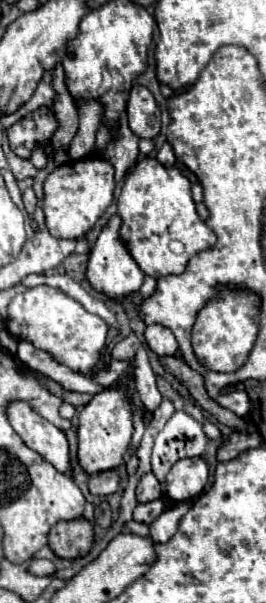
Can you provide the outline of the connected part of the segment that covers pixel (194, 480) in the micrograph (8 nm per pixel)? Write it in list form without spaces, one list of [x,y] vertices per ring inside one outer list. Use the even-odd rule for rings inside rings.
[[[203,457],[181,459],[167,477],[167,497],[173,501],[187,501],[203,493],[209,483],[209,467]]]

